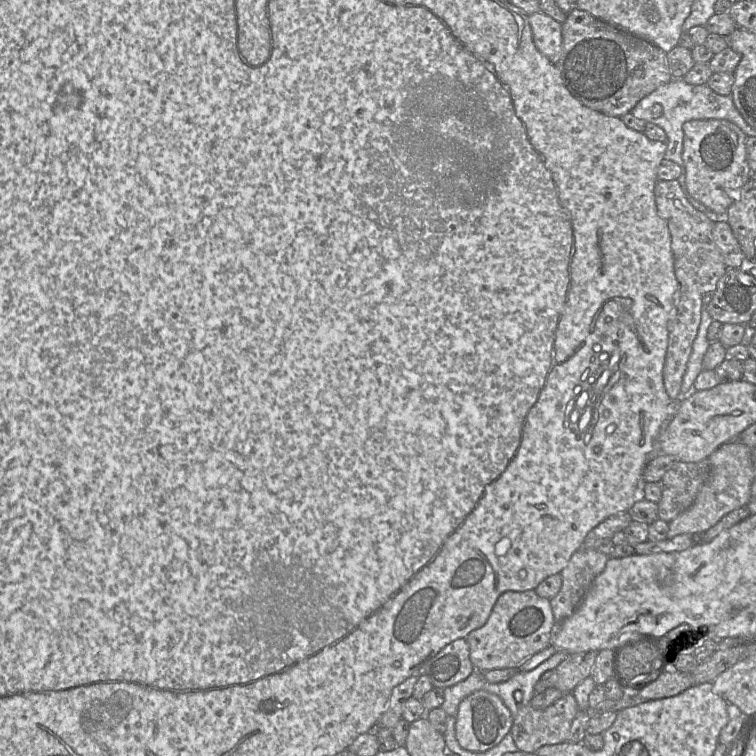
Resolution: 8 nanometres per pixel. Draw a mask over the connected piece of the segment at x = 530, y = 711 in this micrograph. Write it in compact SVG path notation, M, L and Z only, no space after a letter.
M565 693L544 709L520 706L510 734L519 751L535 753L545 745L565 742L580 709L572 693Z

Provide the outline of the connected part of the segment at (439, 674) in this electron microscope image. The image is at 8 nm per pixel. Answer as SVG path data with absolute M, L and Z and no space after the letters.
M465 638L454 640L442 648L421 669L433 687L445 689L453 686L474 672L469 644Z

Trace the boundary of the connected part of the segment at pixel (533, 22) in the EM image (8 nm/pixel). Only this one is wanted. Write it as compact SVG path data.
M543 12L529 15L529 23L539 52L552 63L559 62L562 57L562 24Z

